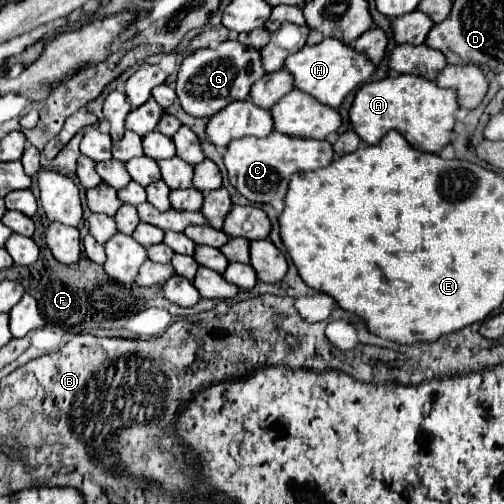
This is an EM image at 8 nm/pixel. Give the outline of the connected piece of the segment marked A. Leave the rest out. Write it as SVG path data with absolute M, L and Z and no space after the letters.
M397 75L363 85L349 107L349 123L367 145L379 143L387 131L395 129L413 149L439 153L451 139L457 109L457 95L453 91L441 89L433 81L417 79L417 75Z

